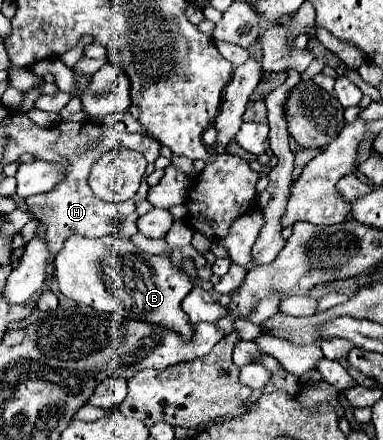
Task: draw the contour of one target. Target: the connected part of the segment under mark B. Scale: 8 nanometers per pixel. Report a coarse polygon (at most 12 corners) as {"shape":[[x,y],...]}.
{"shape":[[118,233],[70,235],[54,257],[76,303],[190,339],[194,285]]}

